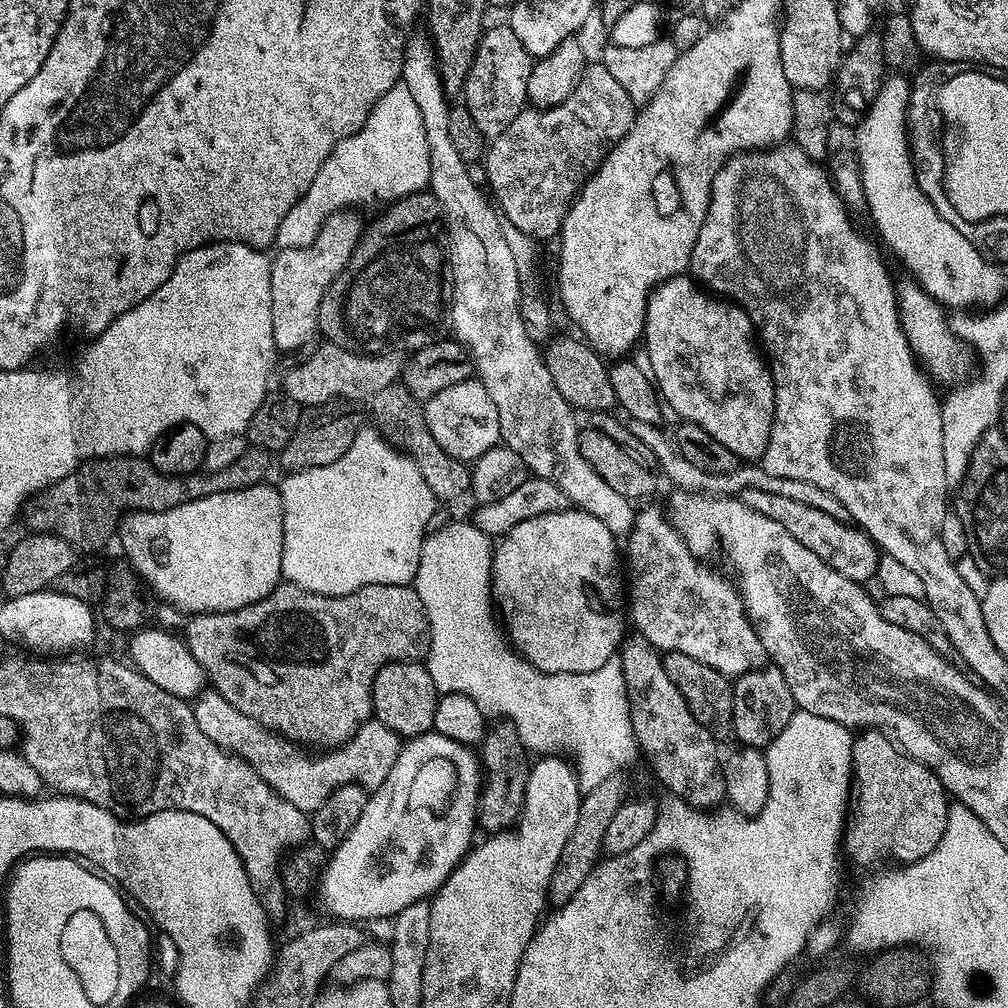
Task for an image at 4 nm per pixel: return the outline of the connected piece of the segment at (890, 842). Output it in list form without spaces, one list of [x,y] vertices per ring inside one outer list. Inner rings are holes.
[[[864,730],[852,742],[850,811],[842,837],[842,848],[860,868],[892,860],[897,865],[926,858],[942,830],[950,807],[948,791],[927,768],[900,751],[883,732]]]

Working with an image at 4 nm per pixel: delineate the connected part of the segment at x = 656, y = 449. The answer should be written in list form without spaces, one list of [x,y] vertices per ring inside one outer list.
[[[631,421],[630,427],[634,438],[642,442],[654,454],[659,471],[668,475],[668,480],[676,490],[691,490],[694,492],[703,492],[709,496],[735,496],[739,497],[742,490],[766,490],[766,494],[779,494],[782,498],[790,498],[793,502],[802,502],[802,506],[814,506],[814,510],[822,510],[834,518],[842,521],[849,519],[846,506],[834,498],[822,486],[814,486],[814,482],[802,482],[802,478],[778,478],[778,474],[766,474],[766,470],[752,462],[741,463],[732,472],[726,474],[706,474],[699,466],[693,466],[686,462],[682,454],[676,449],[675,443],[663,432],[663,427],[647,424],[646,422]]]

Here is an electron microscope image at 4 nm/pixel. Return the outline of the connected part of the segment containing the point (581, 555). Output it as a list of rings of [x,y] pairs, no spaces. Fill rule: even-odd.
[[[575,506],[563,508],[561,512],[538,514],[538,518],[528,518],[526,522],[518,522],[514,530],[499,537],[492,553],[492,593],[494,604],[498,609],[499,619],[506,633],[506,639],[515,648],[516,653],[526,662],[530,662],[538,670],[546,674],[586,674],[590,670],[598,670],[598,666],[606,666],[611,656],[617,655],[618,649],[626,639],[626,580],[622,575],[622,556],[616,553],[617,537],[613,536],[594,514],[581,512]]]

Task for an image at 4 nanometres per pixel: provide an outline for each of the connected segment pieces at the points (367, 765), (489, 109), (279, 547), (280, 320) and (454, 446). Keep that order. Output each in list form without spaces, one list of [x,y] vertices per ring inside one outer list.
[[[205,690],[195,697],[192,713],[198,722],[198,730],[202,730],[210,742],[242,758],[282,799],[309,814],[317,812],[322,802],[326,802],[326,798],[330,798],[330,794],[344,784],[360,784],[366,790],[380,788],[390,770],[394,770],[394,762],[402,747],[401,737],[390,730],[390,726],[373,718],[335,750],[313,754],[254,722],[254,718],[246,718],[242,710],[230,706],[230,702],[214,690]]]
[[[509,26],[485,27],[477,48],[480,60],[476,60],[476,68],[470,68],[462,91],[462,104],[468,108],[480,133],[486,138],[494,138],[502,134],[529,103],[528,83],[534,59]]]
[[[271,483],[255,484],[246,490],[230,490],[222,494],[210,494],[197,500],[186,502],[182,506],[174,506],[170,510],[161,512],[129,512],[121,519],[118,525],[118,540],[124,547],[127,563],[132,565],[137,577],[143,580],[145,585],[157,597],[160,596],[168,604],[173,604],[180,612],[187,614],[199,614],[201,612],[229,612],[238,610],[242,606],[250,606],[262,598],[266,598],[282,582],[284,571],[282,570],[282,550],[284,549],[284,515],[282,514],[282,498],[279,487]]]
[[[337,214],[328,219],[322,227],[318,238],[310,246],[301,248],[280,248],[277,256],[271,257],[272,269],[270,270],[270,323],[274,325],[274,342],[277,353],[296,352],[299,348],[307,349],[312,335],[317,335],[320,323],[318,322],[318,306],[334,278],[350,262],[354,250],[358,246],[362,235],[362,223],[356,214]]]
[[[478,379],[463,380],[458,386],[446,386],[446,390],[438,390],[434,398],[423,401],[426,426],[430,426],[430,434],[434,434],[434,442],[450,454],[450,458],[465,462],[475,462],[486,450],[497,447],[501,443],[498,426],[498,410],[494,410],[494,402],[490,394],[486,394],[486,386]]]

